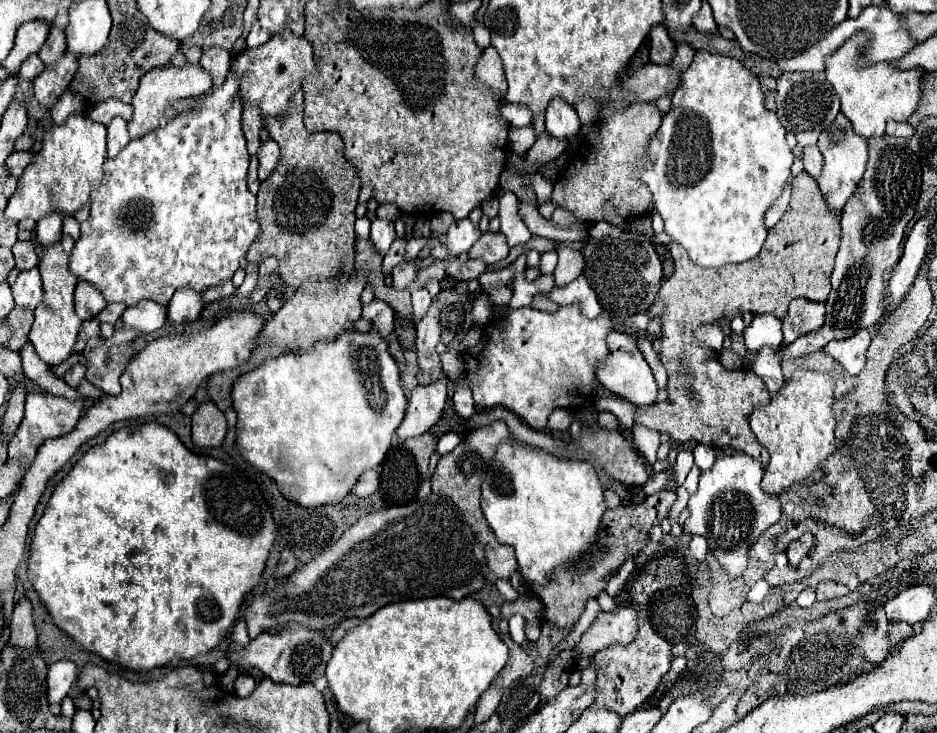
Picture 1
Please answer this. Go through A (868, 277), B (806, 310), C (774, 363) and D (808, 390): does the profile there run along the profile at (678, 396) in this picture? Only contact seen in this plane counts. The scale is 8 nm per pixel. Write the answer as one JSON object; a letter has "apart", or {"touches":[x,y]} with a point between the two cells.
{"A":{"touches":[835,257]},"B":{"touches":[802,297]},"C":{"touches":[762,381]},"D":{"touches":[756,436]}}

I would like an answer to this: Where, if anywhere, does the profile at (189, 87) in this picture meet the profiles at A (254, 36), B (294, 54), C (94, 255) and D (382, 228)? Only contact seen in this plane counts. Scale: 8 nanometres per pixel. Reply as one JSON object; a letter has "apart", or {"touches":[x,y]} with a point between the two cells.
{"A":"apart","B":"apart","C":{"touches":[142,136]},"D":"apart"}

